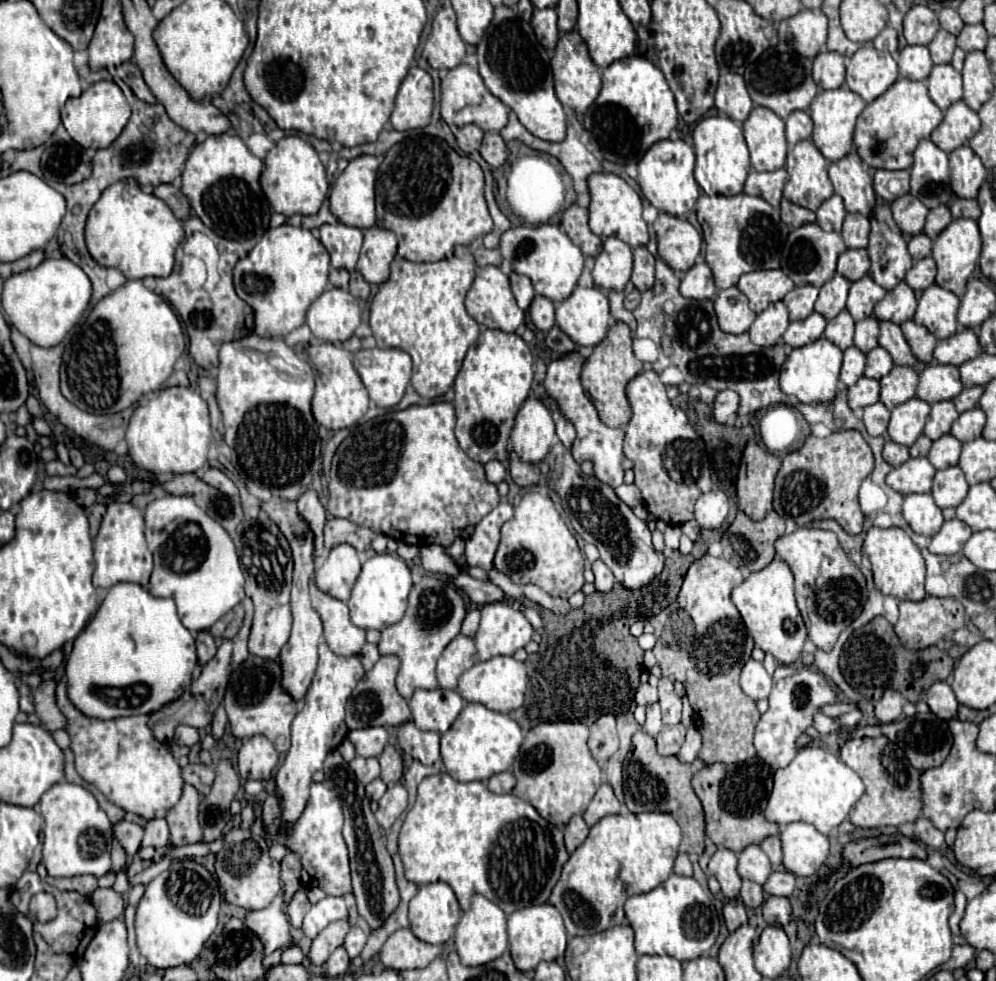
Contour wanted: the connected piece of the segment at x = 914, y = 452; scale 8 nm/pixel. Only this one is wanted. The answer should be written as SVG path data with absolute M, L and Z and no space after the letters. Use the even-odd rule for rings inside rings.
M922 434L922 436L910 446L910 456L926 456L928 450L930 450L930 446L932 446L932 440Z

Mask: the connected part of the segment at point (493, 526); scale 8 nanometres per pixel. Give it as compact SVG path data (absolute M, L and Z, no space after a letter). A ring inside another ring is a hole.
M502 500L490 514L486 514L486 518L482 518L482 522L474 528L474 534L466 540L464 558L470 566L480 566L484 570L492 568L492 558L500 542L500 526L510 520L512 514L514 506Z

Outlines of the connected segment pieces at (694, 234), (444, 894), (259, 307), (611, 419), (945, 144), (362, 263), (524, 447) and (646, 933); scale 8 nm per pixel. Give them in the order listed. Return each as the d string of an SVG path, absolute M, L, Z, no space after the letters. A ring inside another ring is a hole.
M660 214L654 222L658 236L658 254L672 270L690 270L700 254L702 236L686 220L670 214Z
M434 882L418 888L418 894L410 900L410 930L428 944L444 944L452 938L460 920L460 906L446 882Z
M282 224L268 230L264 240L268 240L266 252L258 242L250 254L234 266L234 288L236 294L254 310L254 332L258 336L284 338L304 324L310 304L326 290L330 256L322 242L302 226L294 228Z
M616 322L614 326L608 328L606 338L594 348L590 358L586 358L582 372L580 372L582 386L588 392L588 396L592 398L592 402L598 410L598 416L606 426L618 428L618 426L628 424L632 410L626 400L624 388L640 370L642 370L642 362L632 352L632 332L624 322Z
M962 100L954 102L944 114L944 120L940 126L932 132L930 140L940 148L950 154L952 150L964 146L974 134L980 130L980 118L974 110L970 110Z
M386 228L364 230L364 246L358 260L358 272L370 284L382 284L390 276L390 262L396 256L396 236Z
M530 396L516 414L512 428L512 450L524 460L538 464L550 450L554 440L554 422L542 400Z
M676 874L646 894L630 896L624 904L624 912L634 930L634 946L638 954L668 954L680 962L704 956L720 930L710 894L706 894L694 878Z

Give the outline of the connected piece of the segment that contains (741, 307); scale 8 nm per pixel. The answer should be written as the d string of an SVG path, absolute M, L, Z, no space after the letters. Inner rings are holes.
M734 286L718 292L718 298L714 300L714 310L720 328L730 334L742 334L754 322L754 314L748 308L748 298Z

